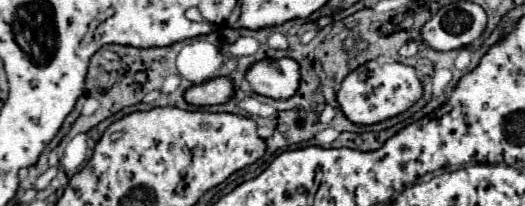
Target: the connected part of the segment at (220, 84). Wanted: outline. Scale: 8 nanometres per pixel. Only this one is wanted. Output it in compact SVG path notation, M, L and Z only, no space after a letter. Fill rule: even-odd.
M212 78L204 84L194 84L184 92L184 100L190 106L210 106L224 104L234 94L232 82L228 78Z

